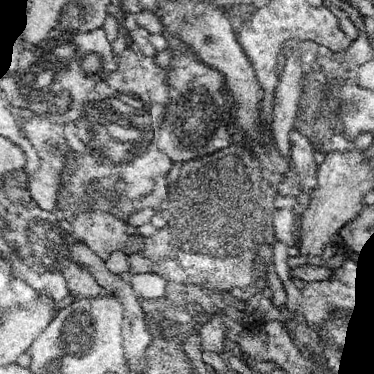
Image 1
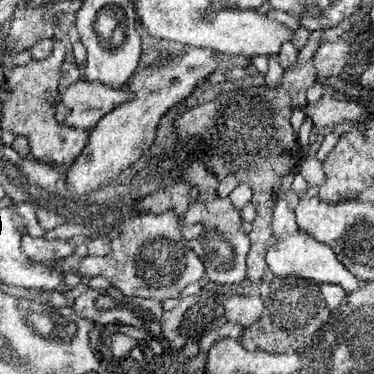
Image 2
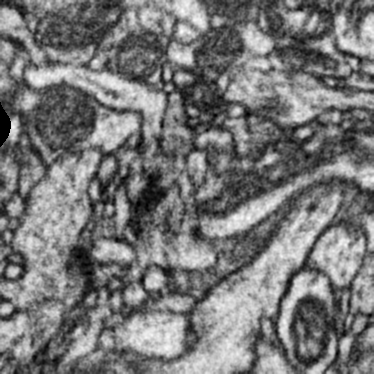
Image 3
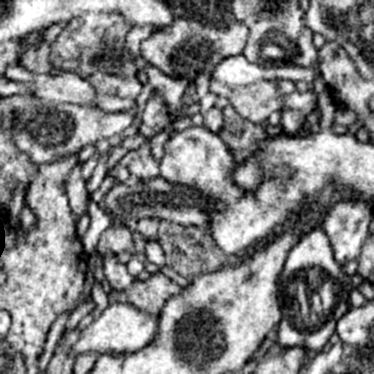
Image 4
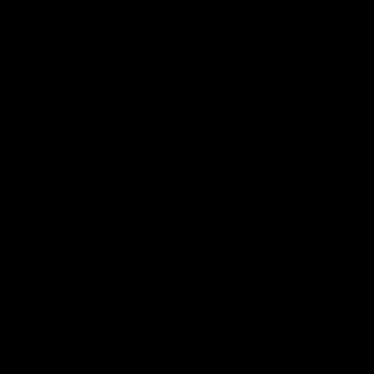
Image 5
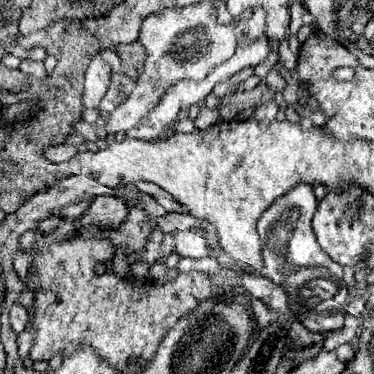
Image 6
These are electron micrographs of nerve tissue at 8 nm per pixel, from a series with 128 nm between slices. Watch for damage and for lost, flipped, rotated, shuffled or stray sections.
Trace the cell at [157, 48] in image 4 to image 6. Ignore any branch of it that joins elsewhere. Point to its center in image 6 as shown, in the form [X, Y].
[180, 42]

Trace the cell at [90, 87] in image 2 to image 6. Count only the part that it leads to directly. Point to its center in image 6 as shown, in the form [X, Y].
[349, 228]

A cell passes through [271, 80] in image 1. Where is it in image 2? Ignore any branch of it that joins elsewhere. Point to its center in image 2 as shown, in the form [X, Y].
[29, 97]

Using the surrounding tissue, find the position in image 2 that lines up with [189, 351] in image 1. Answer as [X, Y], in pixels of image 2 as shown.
[364, 139]

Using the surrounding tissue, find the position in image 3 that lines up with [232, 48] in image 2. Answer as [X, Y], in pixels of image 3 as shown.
[194, 320]

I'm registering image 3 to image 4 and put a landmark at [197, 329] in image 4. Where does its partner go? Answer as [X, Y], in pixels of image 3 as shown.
[214, 337]

